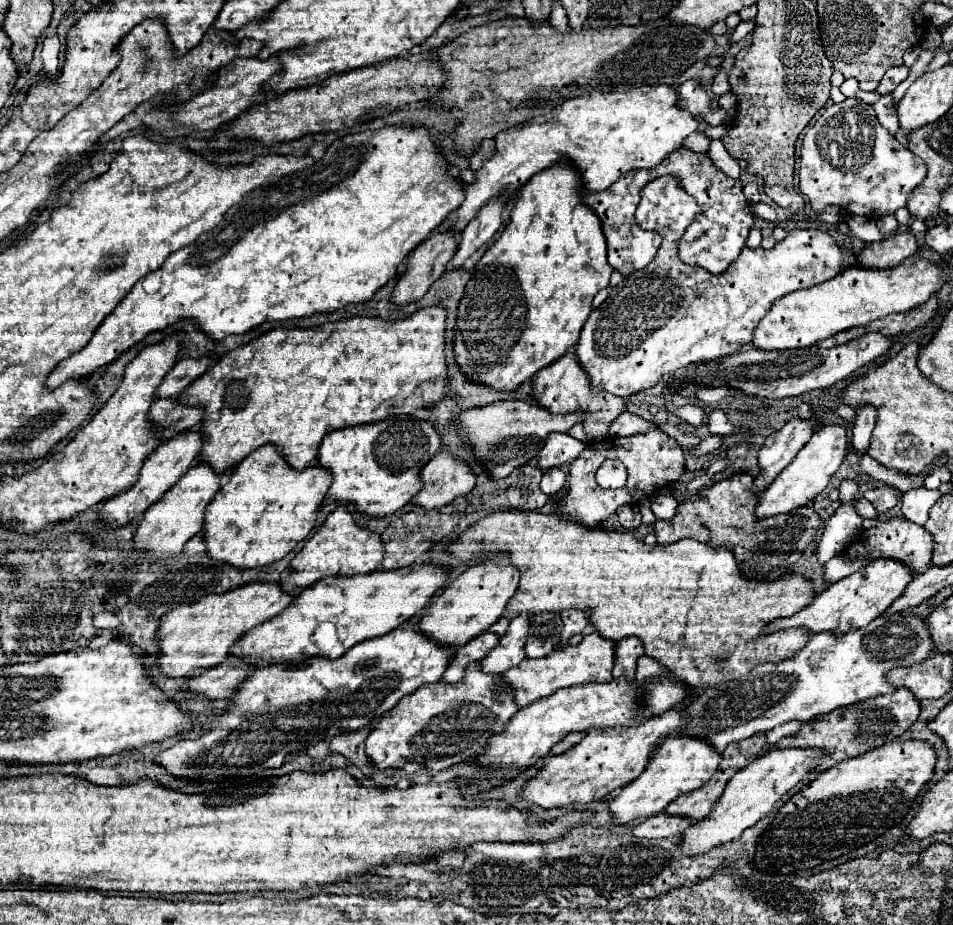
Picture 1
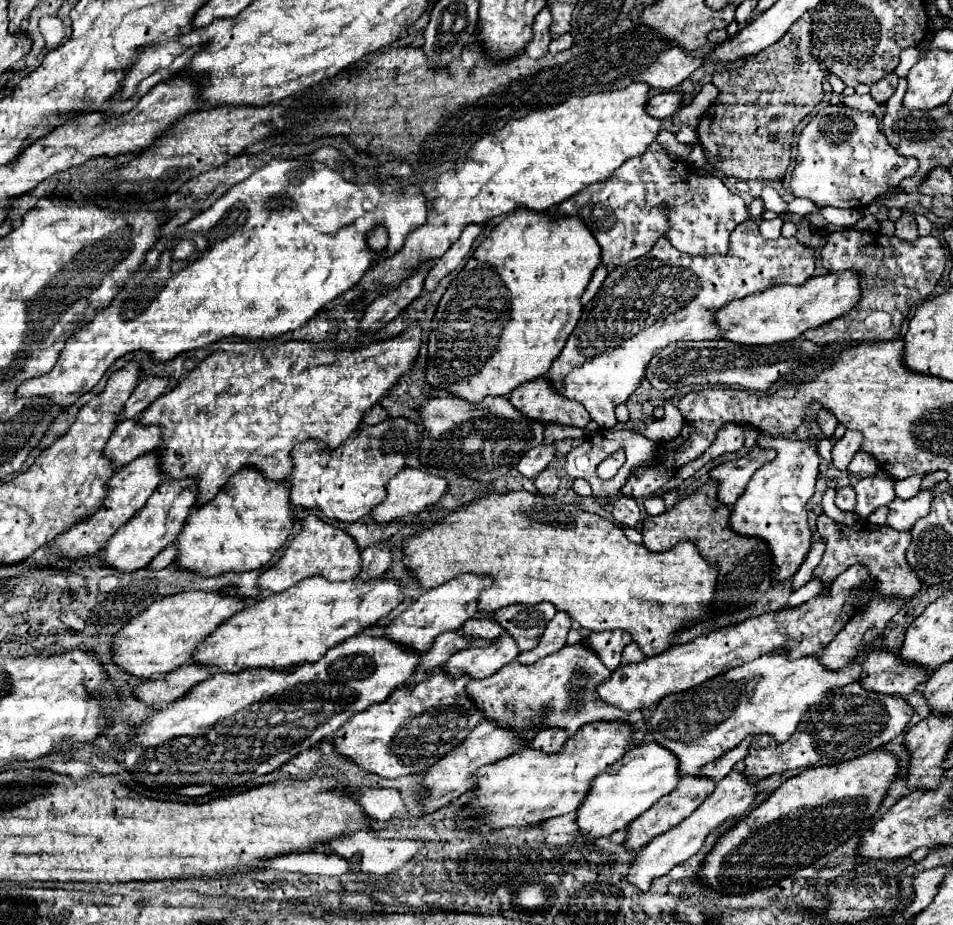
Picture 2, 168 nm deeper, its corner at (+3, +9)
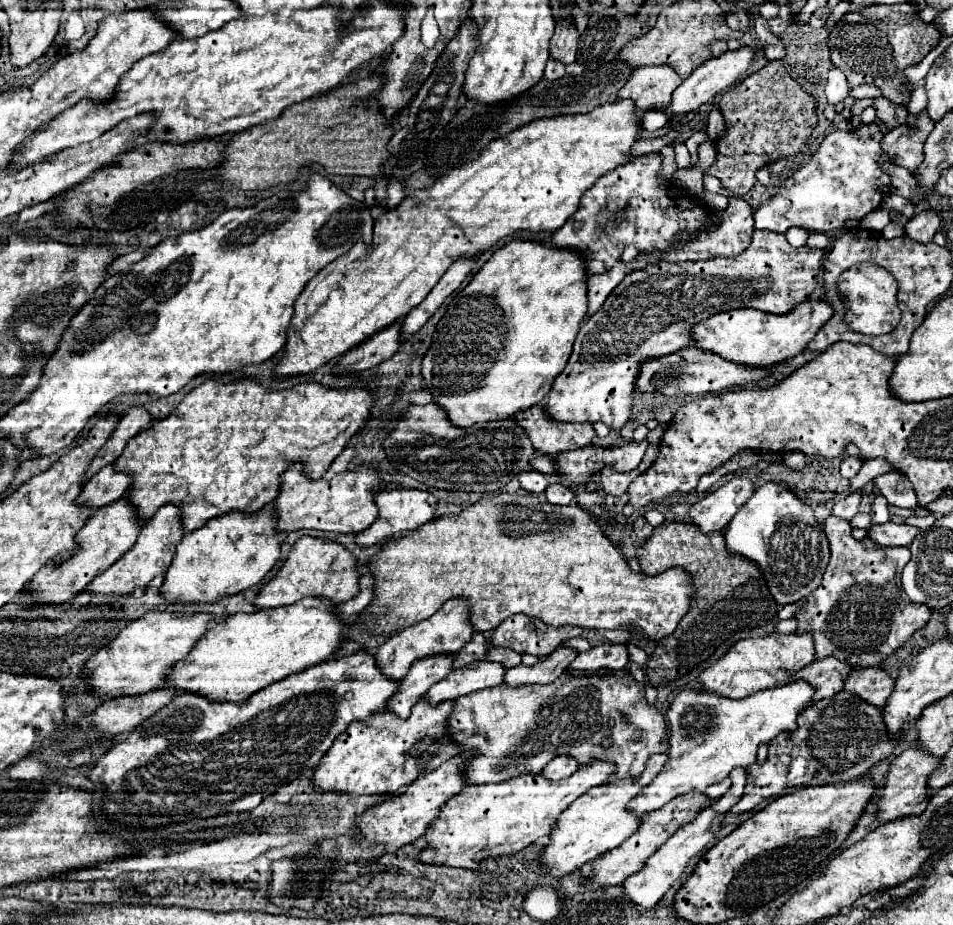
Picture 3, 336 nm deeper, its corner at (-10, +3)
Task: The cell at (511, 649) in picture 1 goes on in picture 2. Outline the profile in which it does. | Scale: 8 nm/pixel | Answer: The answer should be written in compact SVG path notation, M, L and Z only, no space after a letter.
M502 633L494 645L488 647L466 647L460 653L454 653L446 663L444 671L452 677L468 675L472 679L486 679L500 671L504 665L512 663L520 649L516 649L516 643L508 633Z

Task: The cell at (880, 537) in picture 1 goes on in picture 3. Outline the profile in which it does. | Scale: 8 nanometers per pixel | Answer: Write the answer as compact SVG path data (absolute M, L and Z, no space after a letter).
M835 515L827 517L823 521L823 527L831 545L831 559L821 585L807 595L805 607L795 613L795 619L799 621L797 631L821 633L831 641L835 649L817 649L817 659L833 655L845 663L851 663L853 667L881 665L881 657L889 657L931 617L931 609L925 607L925 603L913 603L901 587L901 571L909 563L911 551L909 547L879 547L877 543L873 543L873 539L867 537L863 541L857 541L851 535L849 521L837 519Z

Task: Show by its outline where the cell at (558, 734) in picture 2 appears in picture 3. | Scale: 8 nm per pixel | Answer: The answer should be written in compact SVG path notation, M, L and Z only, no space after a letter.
M557 755L553 761L547 763L547 767L543 769L543 775L551 781L559 781L559 779L565 779L565 777L573 775L577 771L577 767L579 767L579 763L573 757Z

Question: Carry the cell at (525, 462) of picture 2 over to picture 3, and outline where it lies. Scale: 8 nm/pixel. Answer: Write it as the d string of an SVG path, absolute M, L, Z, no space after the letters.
M529 469L529 471L519 475L519 483L529 493L543 493L545 487L547 487L547 475L543 475L535 469Z

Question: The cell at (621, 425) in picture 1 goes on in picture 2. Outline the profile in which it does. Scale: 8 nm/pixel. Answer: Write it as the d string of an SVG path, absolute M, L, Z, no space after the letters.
M746 219L734 229L730 251L726 255L688 255L674 249L664 237L636 261L618 265L608 273L600 287L600 293L584 305L578 325L570 333L560 357L552 363L546 379L552 381L556 393L566 399L580 401L600 429L614 427L614 409L624 403L644 379L648 361L664 347L676 341L708 341L718 339L720 331L714 325L716 309L730 301L760 293L774 285L802 285L814 275L814 249L808 249L796 241L796 237L764 239L758 231L758 221Z

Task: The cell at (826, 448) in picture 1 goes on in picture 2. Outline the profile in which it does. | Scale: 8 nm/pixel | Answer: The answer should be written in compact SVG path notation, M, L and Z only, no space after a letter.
M760 433L756 445L764 449L774 449L776 457L770 463L764 463L752 475L746 491L732 507L728 523L734 533L740 533L744 537L756 537L768 545L772 555L772 577L774 581L782 583L794 577L812 547L812 533L806 521L806 503L814 495L814 485L818 479L818 443L812 439L790 441Z

